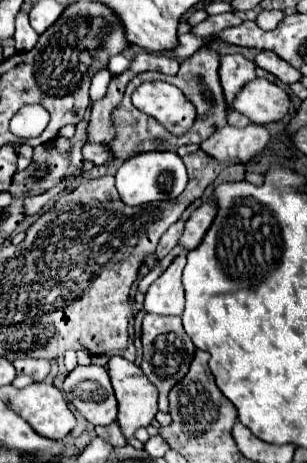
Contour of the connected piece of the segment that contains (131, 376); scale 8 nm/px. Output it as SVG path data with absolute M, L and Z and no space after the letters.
M110 356L108 360L108 374L112 380L112 388L118 400L118 424L126 438L132 438L140 426L150 426L158 412L158 394L156 388L144 378L144 372L134 362L122 356Z

